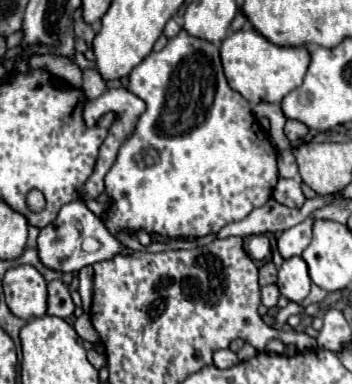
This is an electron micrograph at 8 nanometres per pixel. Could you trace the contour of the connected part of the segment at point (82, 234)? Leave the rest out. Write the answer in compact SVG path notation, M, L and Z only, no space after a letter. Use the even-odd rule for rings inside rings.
M82 200L64 204L60 208L60 212L58 212L58 218L52 224L48 224L46 228L40 230L38 252L40 252L40 260L48 268L62 270L62 272L78 272L80 268L84 268L88 264L96 264L96 262L104 260L104 258L112 258L112 254L132 254L132 250L128 250L126 246L122 246L106 230L106 226L86 208L86 204ZM86 240L92 240L92 248L90 250L84 248Z

